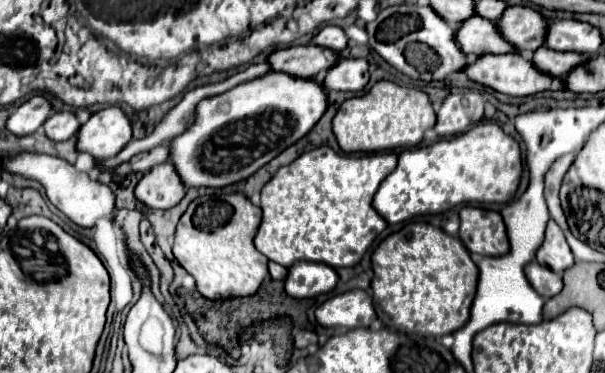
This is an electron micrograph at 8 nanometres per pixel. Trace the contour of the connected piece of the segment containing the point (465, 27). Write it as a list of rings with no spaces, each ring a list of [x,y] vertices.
[[[480,16],[466,18],[456,30],[456,44],[466,56],[484,56],[484,54],[504,54],[512,52],[510,44],[498,36],[494,22],[482,20]]]

